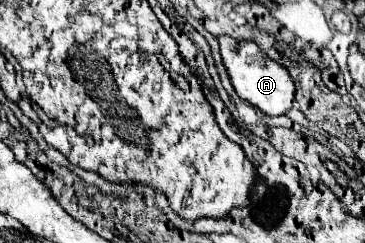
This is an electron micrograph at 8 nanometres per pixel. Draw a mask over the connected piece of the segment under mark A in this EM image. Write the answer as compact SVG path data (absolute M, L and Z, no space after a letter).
M227 35L217 37L217 41L223 65L229 73L235 93L243 101L259 107L265 115L285 115L293 105L293 93L295 93L295 85L285 67L269 59L253 41L235 41L233 37Z

